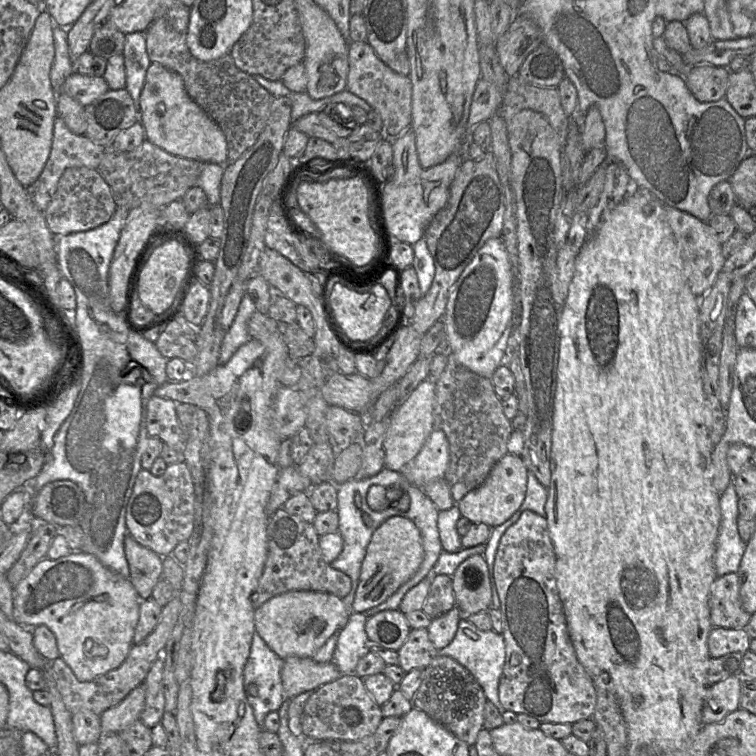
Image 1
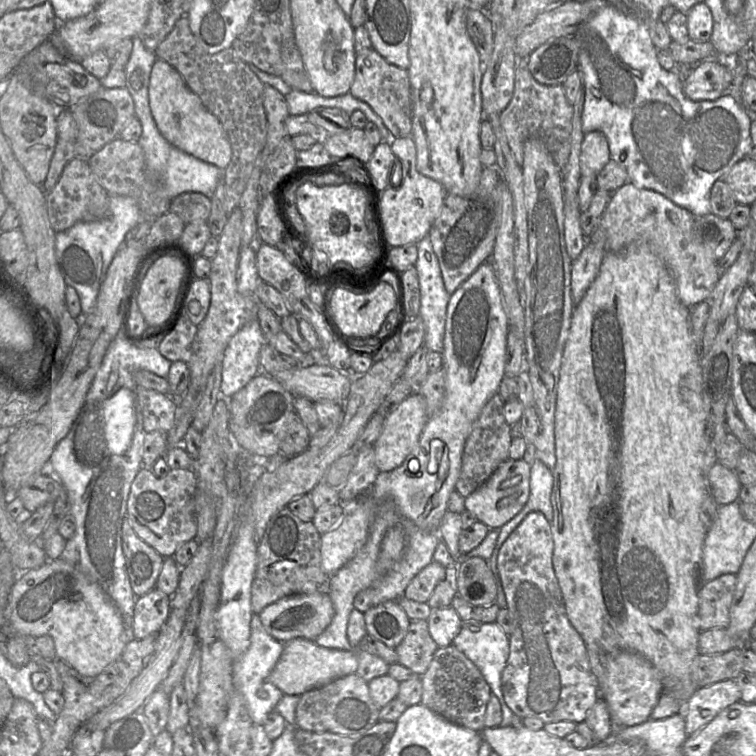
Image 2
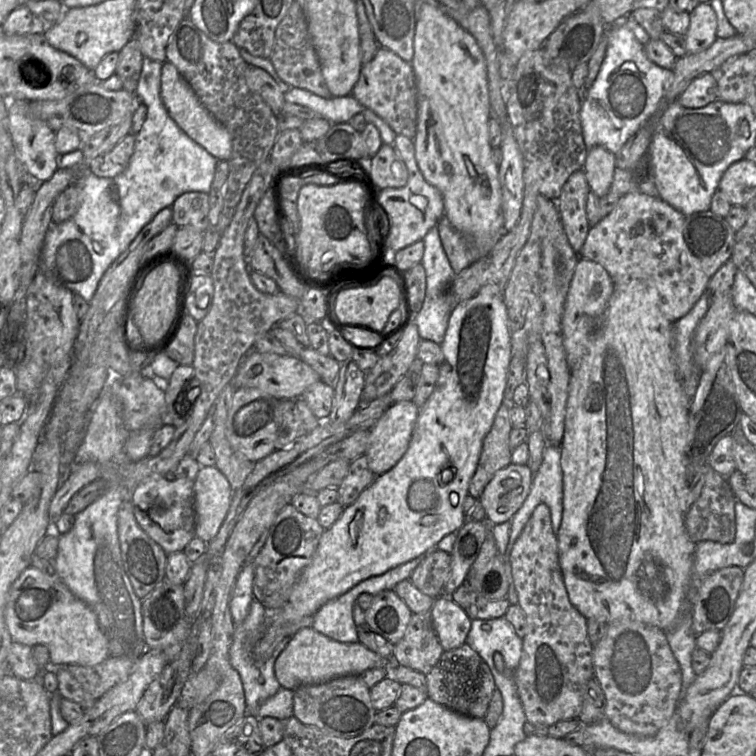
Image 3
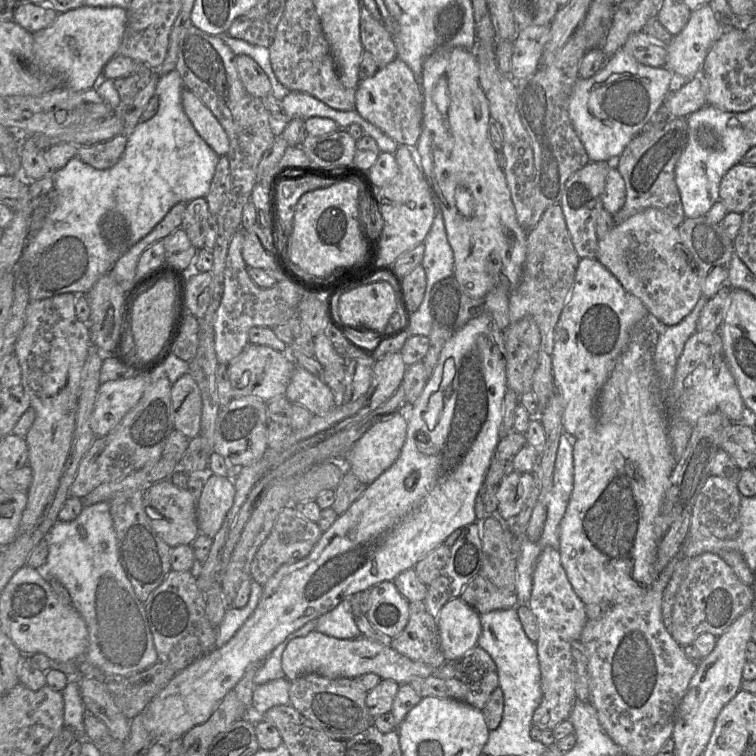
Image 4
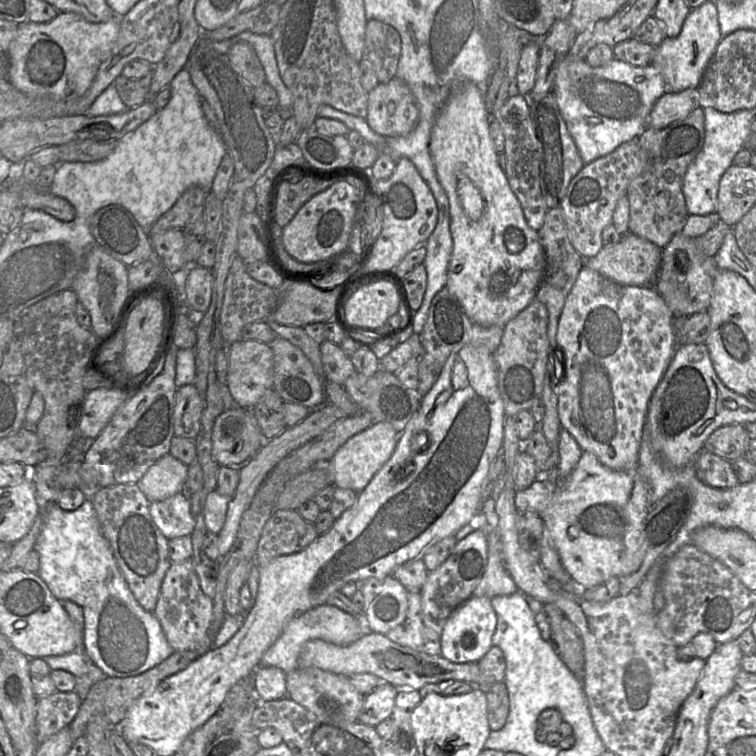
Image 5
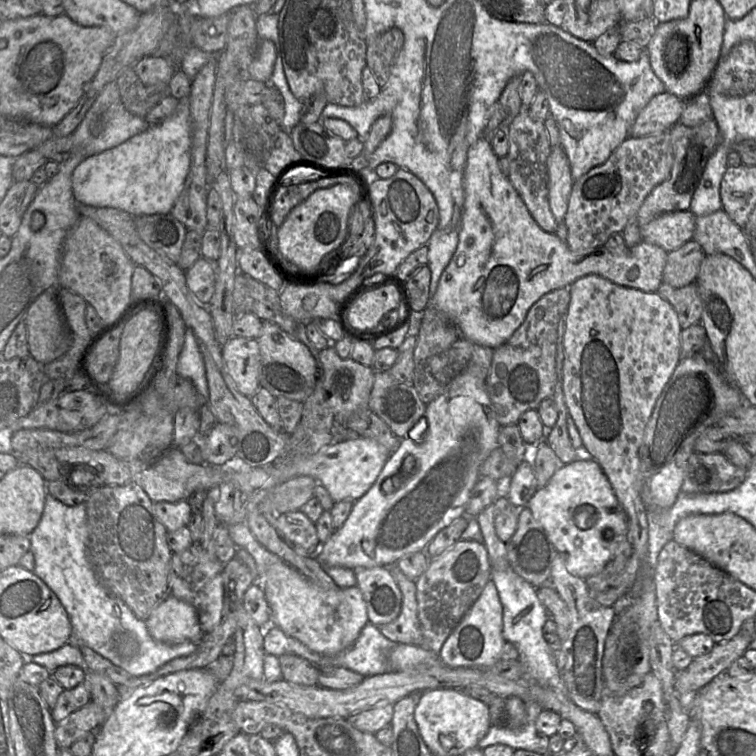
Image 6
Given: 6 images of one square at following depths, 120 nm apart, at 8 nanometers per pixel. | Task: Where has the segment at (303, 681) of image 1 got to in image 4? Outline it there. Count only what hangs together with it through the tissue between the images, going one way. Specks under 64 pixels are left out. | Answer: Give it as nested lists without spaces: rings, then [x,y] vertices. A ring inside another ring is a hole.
[[[316,629],[306,636],[297,637],[289,642],[282,654],[281,665],[285,678],[290,682],[307,674],[318,674],[327,678],[358,678],[367,673],[374,673],[381,679],[404,684],[416,677],[425,678],[434,675],[438,669],[411,660],[390,646],[363,636],[355,639],[337,639]]]

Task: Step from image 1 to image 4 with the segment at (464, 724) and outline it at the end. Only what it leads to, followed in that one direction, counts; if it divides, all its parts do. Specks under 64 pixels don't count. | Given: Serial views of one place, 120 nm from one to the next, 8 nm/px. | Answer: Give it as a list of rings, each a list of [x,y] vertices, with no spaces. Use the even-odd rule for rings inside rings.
[[[478,645],[456,660],[446,660],[435,671],[448,688],[448,698],[483,709],[491,693],[499,686],[497,666]]]

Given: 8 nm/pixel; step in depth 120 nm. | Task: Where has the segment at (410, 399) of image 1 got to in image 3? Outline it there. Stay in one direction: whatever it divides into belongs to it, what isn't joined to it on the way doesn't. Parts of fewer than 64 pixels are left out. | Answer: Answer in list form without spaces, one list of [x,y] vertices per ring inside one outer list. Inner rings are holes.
[[[412,400],[392,403],[369,429],[365,455],[376,477],[391,470],[404,456],[418,414],[419,407]]]

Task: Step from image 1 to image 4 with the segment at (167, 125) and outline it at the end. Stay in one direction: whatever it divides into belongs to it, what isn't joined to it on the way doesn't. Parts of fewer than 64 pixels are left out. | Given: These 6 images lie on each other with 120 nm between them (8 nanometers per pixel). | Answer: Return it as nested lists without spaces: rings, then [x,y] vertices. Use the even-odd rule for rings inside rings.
[[[189,89],[182,92],[182,106],[200,137],[219,156],[227,155],[229,138],[213,113]]]

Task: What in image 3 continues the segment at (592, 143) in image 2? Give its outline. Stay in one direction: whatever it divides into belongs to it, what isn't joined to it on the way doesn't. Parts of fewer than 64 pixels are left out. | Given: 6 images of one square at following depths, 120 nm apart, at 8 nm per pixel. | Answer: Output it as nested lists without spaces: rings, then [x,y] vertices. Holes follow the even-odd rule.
[[[600,145],[587,152],[582,169],[591,191],[599,198],[609,192],[616,169],[615,158],[615,154]]]

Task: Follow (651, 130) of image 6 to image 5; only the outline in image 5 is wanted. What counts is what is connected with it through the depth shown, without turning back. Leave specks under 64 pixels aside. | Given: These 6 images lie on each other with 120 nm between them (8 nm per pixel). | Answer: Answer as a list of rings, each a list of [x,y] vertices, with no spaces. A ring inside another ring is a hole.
[[[696,89],[665,92],[654,104],[646,127],[662,129],[684,119],[697,106]]]

